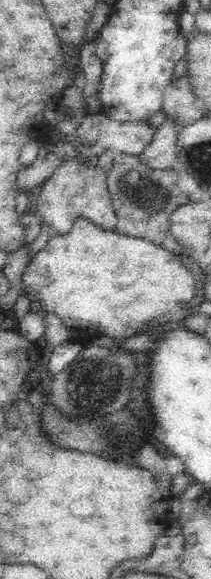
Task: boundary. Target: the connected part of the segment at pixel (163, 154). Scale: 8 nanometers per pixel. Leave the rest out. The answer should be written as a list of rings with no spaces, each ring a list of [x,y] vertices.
[[[166,116],[160,126],[153,128],[152,141],[140,155],[140,160],[152,169],[172,167],[177,161],[179,129],[179,123]]]

